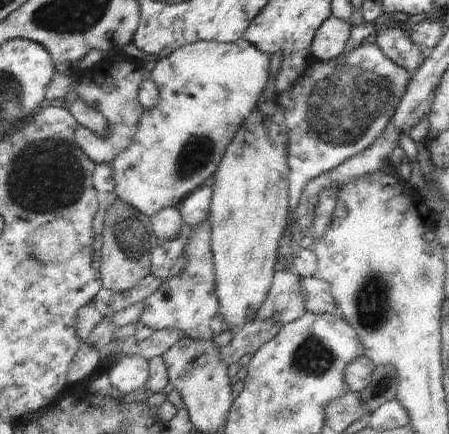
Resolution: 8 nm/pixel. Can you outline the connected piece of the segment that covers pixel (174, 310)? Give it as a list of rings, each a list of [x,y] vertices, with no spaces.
[[[209,219],[195,227],[196,234],[186,245],[186,258],[188,259],[186,268],[179,276],[165,281],[160,290],[147,299],[140,322],[156,332],[179,328],[186,333],[186,337],[196,340],[212,340],[217,335],[232,329],[232,325],[226,322],[218,294],[213,225]]]

